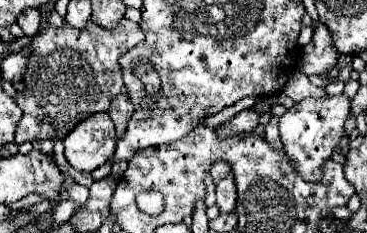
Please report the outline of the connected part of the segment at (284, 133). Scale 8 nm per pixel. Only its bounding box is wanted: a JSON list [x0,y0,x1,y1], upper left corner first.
[279,95,349,183]

